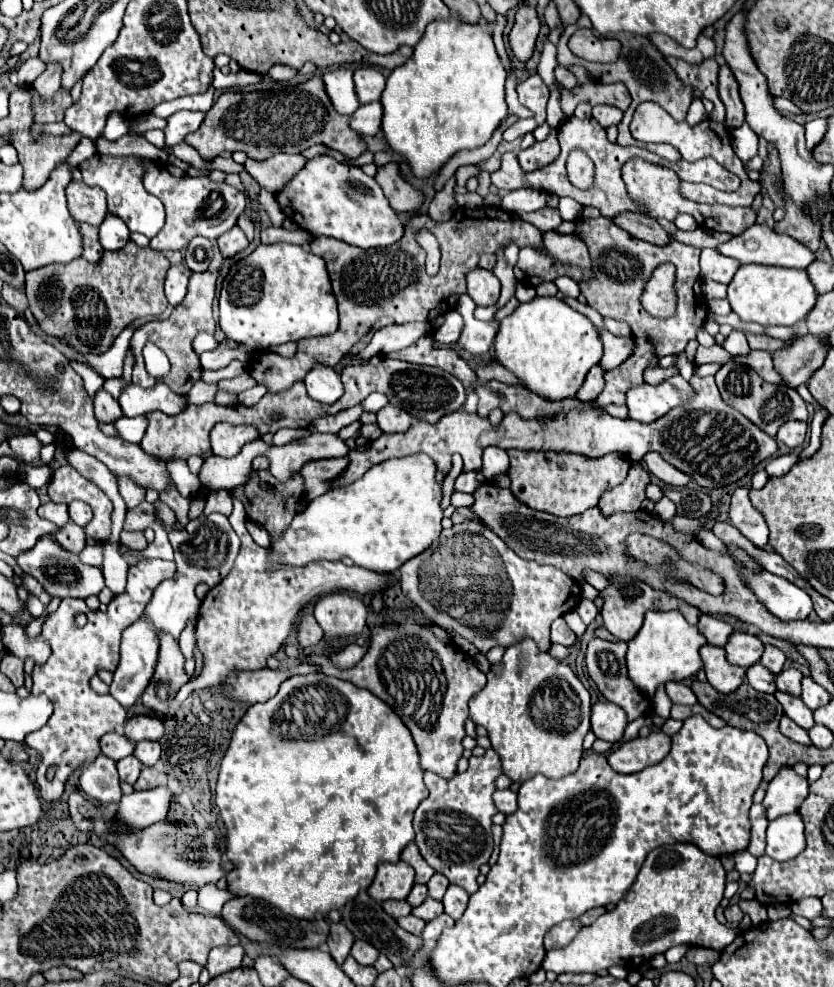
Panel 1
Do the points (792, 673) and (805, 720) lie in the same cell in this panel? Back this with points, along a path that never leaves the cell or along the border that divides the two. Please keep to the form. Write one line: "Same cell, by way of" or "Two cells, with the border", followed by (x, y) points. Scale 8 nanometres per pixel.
Two cells, with the border (777, 690), (792, 694), (793, 696), (801, 697)

